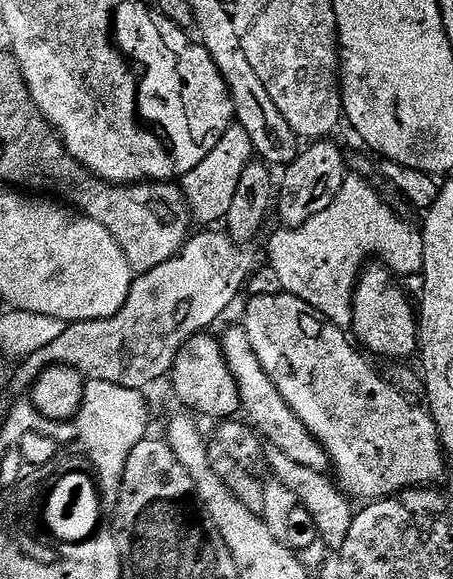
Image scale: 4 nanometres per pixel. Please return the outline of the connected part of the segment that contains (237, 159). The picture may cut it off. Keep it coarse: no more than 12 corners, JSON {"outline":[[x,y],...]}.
{"outline":[[235,124],[180,185],[191,215],[218,224],[255,157]]}

